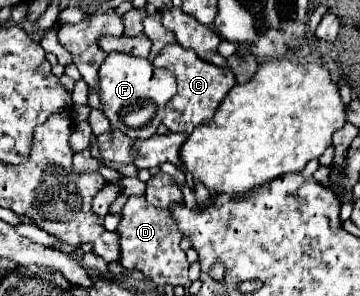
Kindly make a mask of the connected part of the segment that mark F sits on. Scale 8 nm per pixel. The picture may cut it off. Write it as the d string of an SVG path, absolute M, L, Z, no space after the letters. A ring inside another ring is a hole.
M108 54L108 58L104 60L104 64L98 70L98 78L100 78L98 94L100 94L104 116L110 120L110 124L116 130L122 130L132 140L150 138L152 134L156 134L156 128L164 116L164 106L176 92L176 80L170 70L154 68L152 62L146 58L136 58L136 56L128 56L128 54ZM140 108L148 108L150 118L144 122L142 128L128 126L124 122L124 116L130 112L136 112Z

